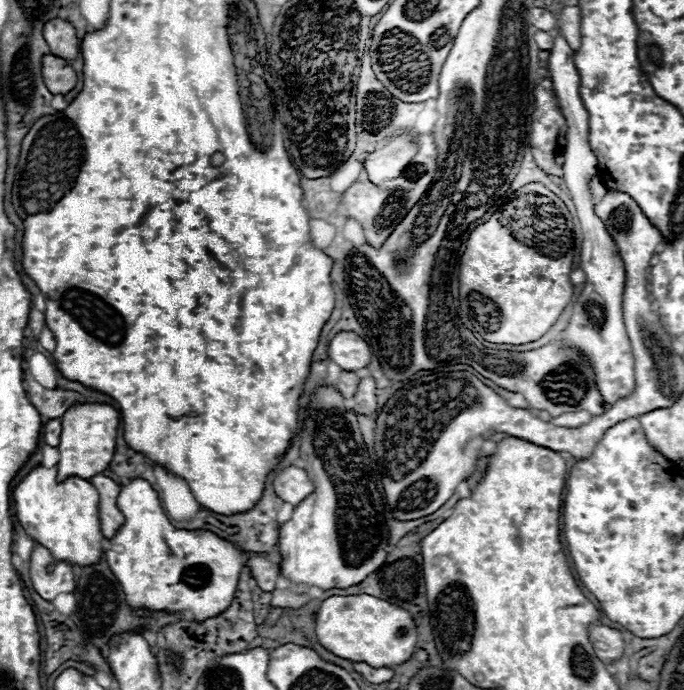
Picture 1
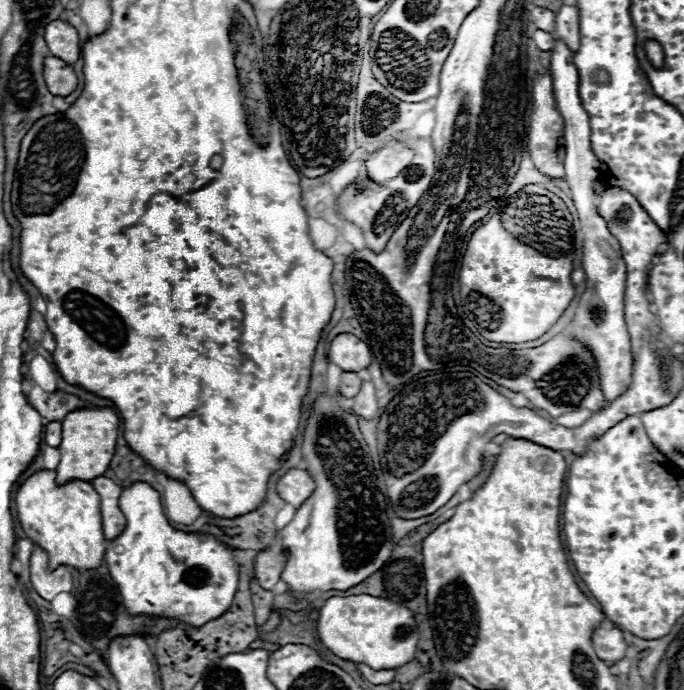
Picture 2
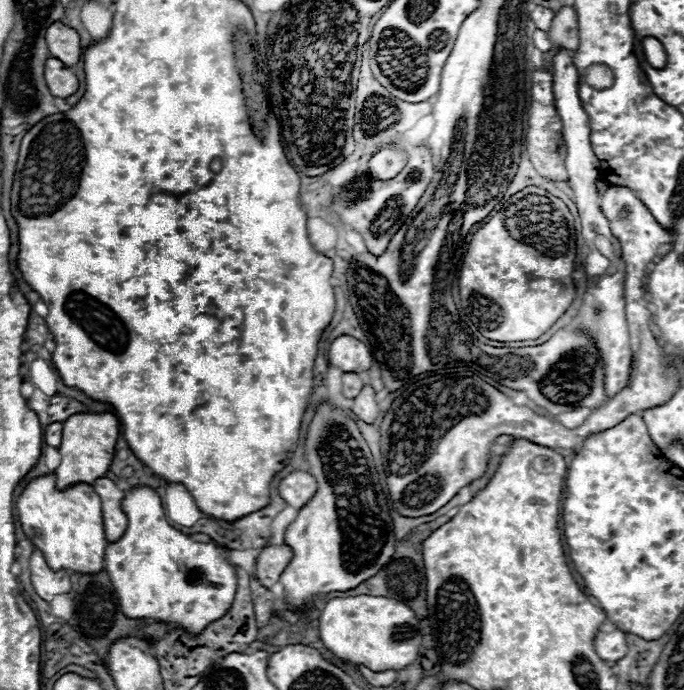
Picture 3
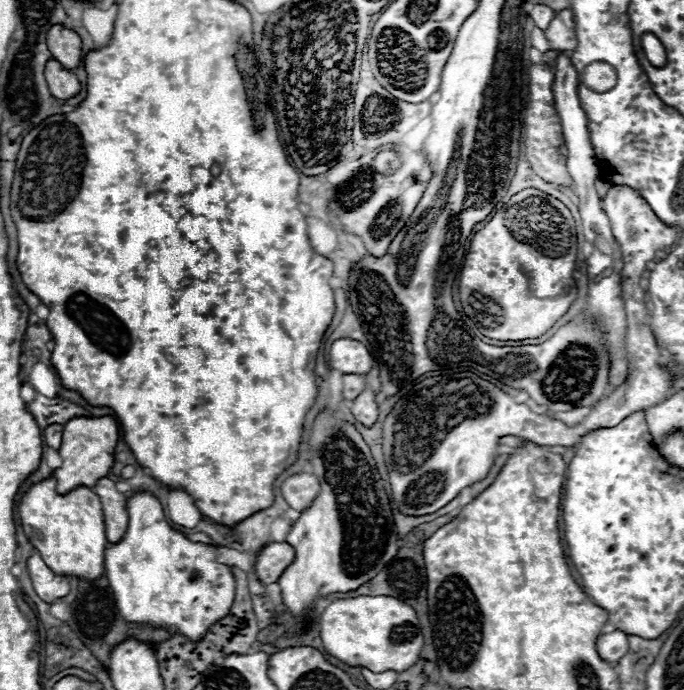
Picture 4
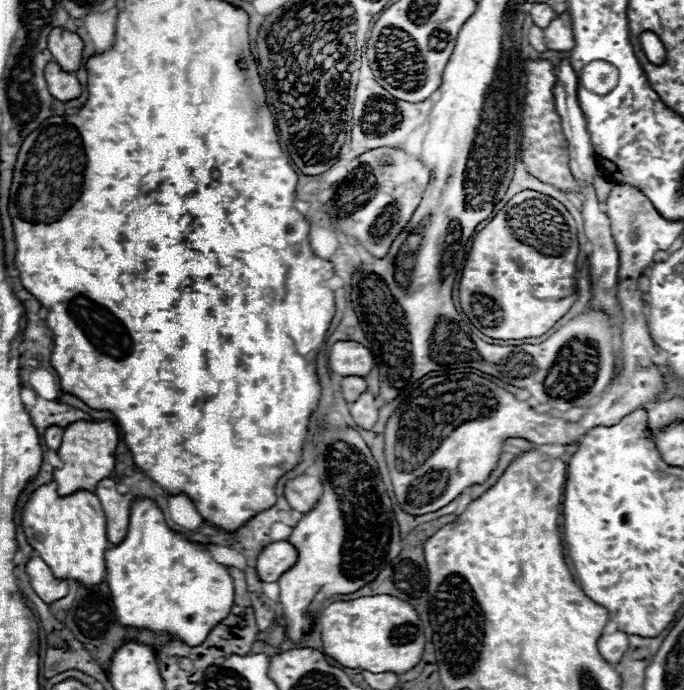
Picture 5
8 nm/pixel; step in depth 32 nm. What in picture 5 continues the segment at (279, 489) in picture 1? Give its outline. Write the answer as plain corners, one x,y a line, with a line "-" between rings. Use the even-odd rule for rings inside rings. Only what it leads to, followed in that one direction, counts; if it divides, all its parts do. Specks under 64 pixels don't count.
308,474
290,480
290,482
286,484
286,488
284,488
284,496
286,496
288,504
290,504
294,510
302,512
302,514
310,512
310,510
318,504
322,492
324,492
324,488
322,488
320,478
308,476

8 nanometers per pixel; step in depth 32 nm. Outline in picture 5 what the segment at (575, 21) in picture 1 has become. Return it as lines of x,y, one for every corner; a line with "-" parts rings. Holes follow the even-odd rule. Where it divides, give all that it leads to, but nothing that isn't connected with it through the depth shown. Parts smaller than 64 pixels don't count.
564,12
562,16
554,18
550,26
544,28
544,40
548,50
558,50
566,52
574,48
574,36
572,36
572,24
570,24
570,14

